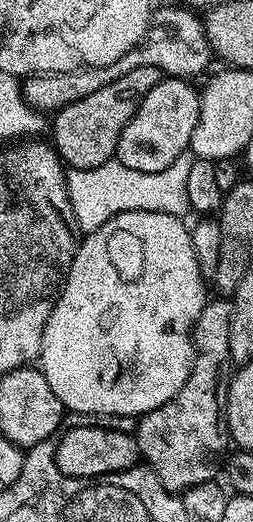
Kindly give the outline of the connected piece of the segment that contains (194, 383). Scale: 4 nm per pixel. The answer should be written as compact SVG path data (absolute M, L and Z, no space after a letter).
M228 299L209 300L204 310L198 315L196 324L190 334L194 346L192 370L178 395L167 401L162 407L143 414L134 430L136 441L131 432L122 429L103 429L102 427L74 427L64 429L56 442L56 462L58 471L67 477L105 477L107 473L121 473L124 469L133 468L136 461L136 445L145 457L147 468L156 474L157 479L171 493L181 494L185 489L195 485L207 485L213 480L216 472L221 472L230 449L228 436L228 420L226 419L226 403L228 402L228 383L234 369L230 355L230 319L232 318L232 302Z

